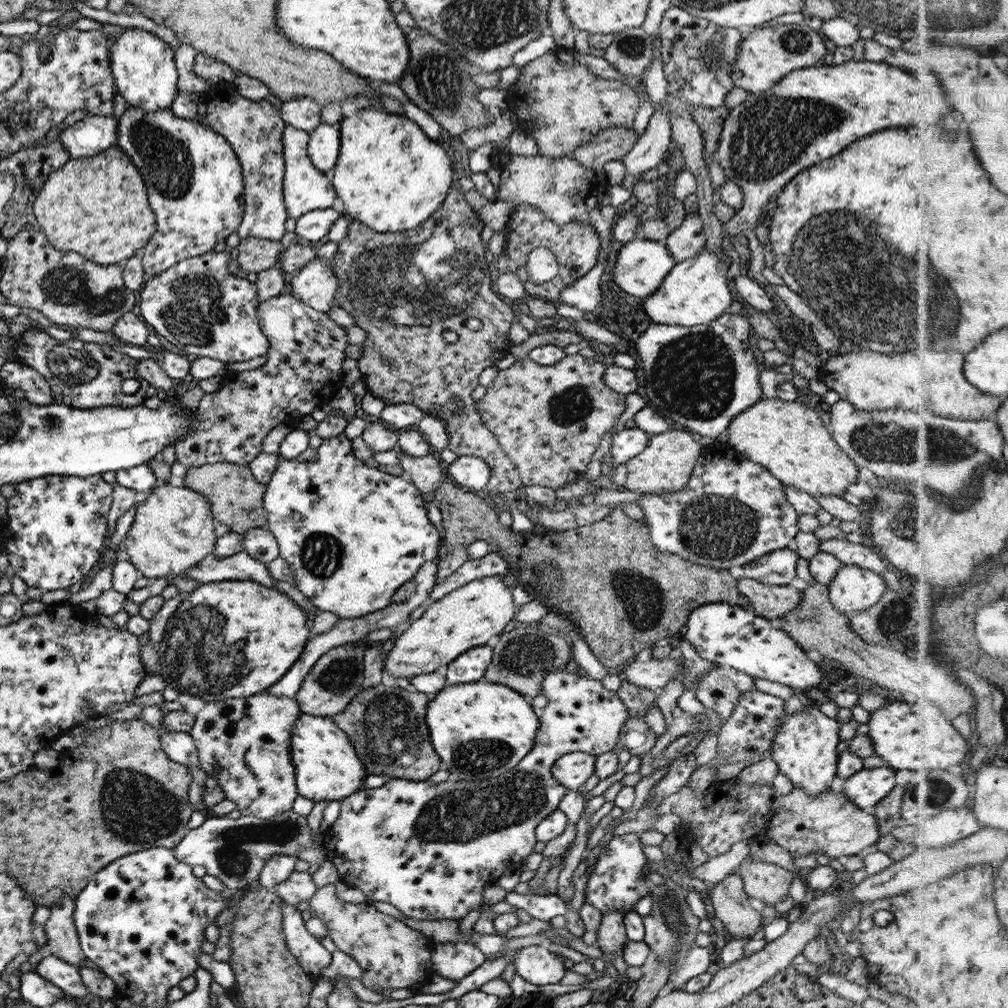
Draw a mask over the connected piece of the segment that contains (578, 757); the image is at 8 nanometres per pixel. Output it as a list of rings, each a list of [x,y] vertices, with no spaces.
[[[568,752],[552,764],[552,778],[566,790],[580,790],[581,784],[594,775],[594,760],[595,756],[584,752]]]

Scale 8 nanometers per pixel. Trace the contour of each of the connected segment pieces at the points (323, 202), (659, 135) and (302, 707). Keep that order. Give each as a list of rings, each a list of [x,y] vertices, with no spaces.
[[[285,125],[281,133],[283,145],[284,171],[282,176],[282,197],[287,218],[299,218],[310,210],[329,208],[336,199],[334,188],[331,186],[328,173],[319,172],[309,161],[306,143],[308,133],[298,128]]]
[[[664,101],[652,110],[644,133],[621,159],[625,166],[625,183],[656,167],[660,160],[665,160],[670,142],[668,108]]]
[[[347,643],[324,652],[313,663],[298,691],[293,696],[300,712],[311,716],[330,718],[341,712],[360,687],[364,667],[363,649],[364,644]]]

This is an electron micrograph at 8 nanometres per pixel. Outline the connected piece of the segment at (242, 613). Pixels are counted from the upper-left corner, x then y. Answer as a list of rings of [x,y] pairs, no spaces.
[[[252,580],[200,584],[177,605],[169,617],[163,637],[154,645],[159,672],[169,685],[204,703],[261,693],[275,684],[304,650],[310,636],[306,619],[305,612],[286,594]]]

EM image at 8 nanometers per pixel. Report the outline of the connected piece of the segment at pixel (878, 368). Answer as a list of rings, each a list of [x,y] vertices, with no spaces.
[[[862,349],[861,352],[833,353],[820,367],[820,377],[828,390],[839,395],[857,410],[873,411],[891,408],[923,410],[937,413],[937,416],[957,420],[985,420],[994,418],[1003,400],[998,396],[984,393],[973,386],[964,373],[965,354],[957,351],[903,352],[903,354],[875,354]]]

